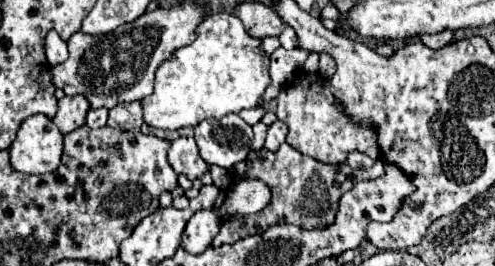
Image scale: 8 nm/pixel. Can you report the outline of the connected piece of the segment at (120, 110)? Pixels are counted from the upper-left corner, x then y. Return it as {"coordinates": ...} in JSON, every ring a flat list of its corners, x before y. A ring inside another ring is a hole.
{"coordinates":[[132,102,132,104,118,104,116,108,110,110,108,116,108,126,120,128,120,130,140,130,144,124,142,120,142,104]]}

